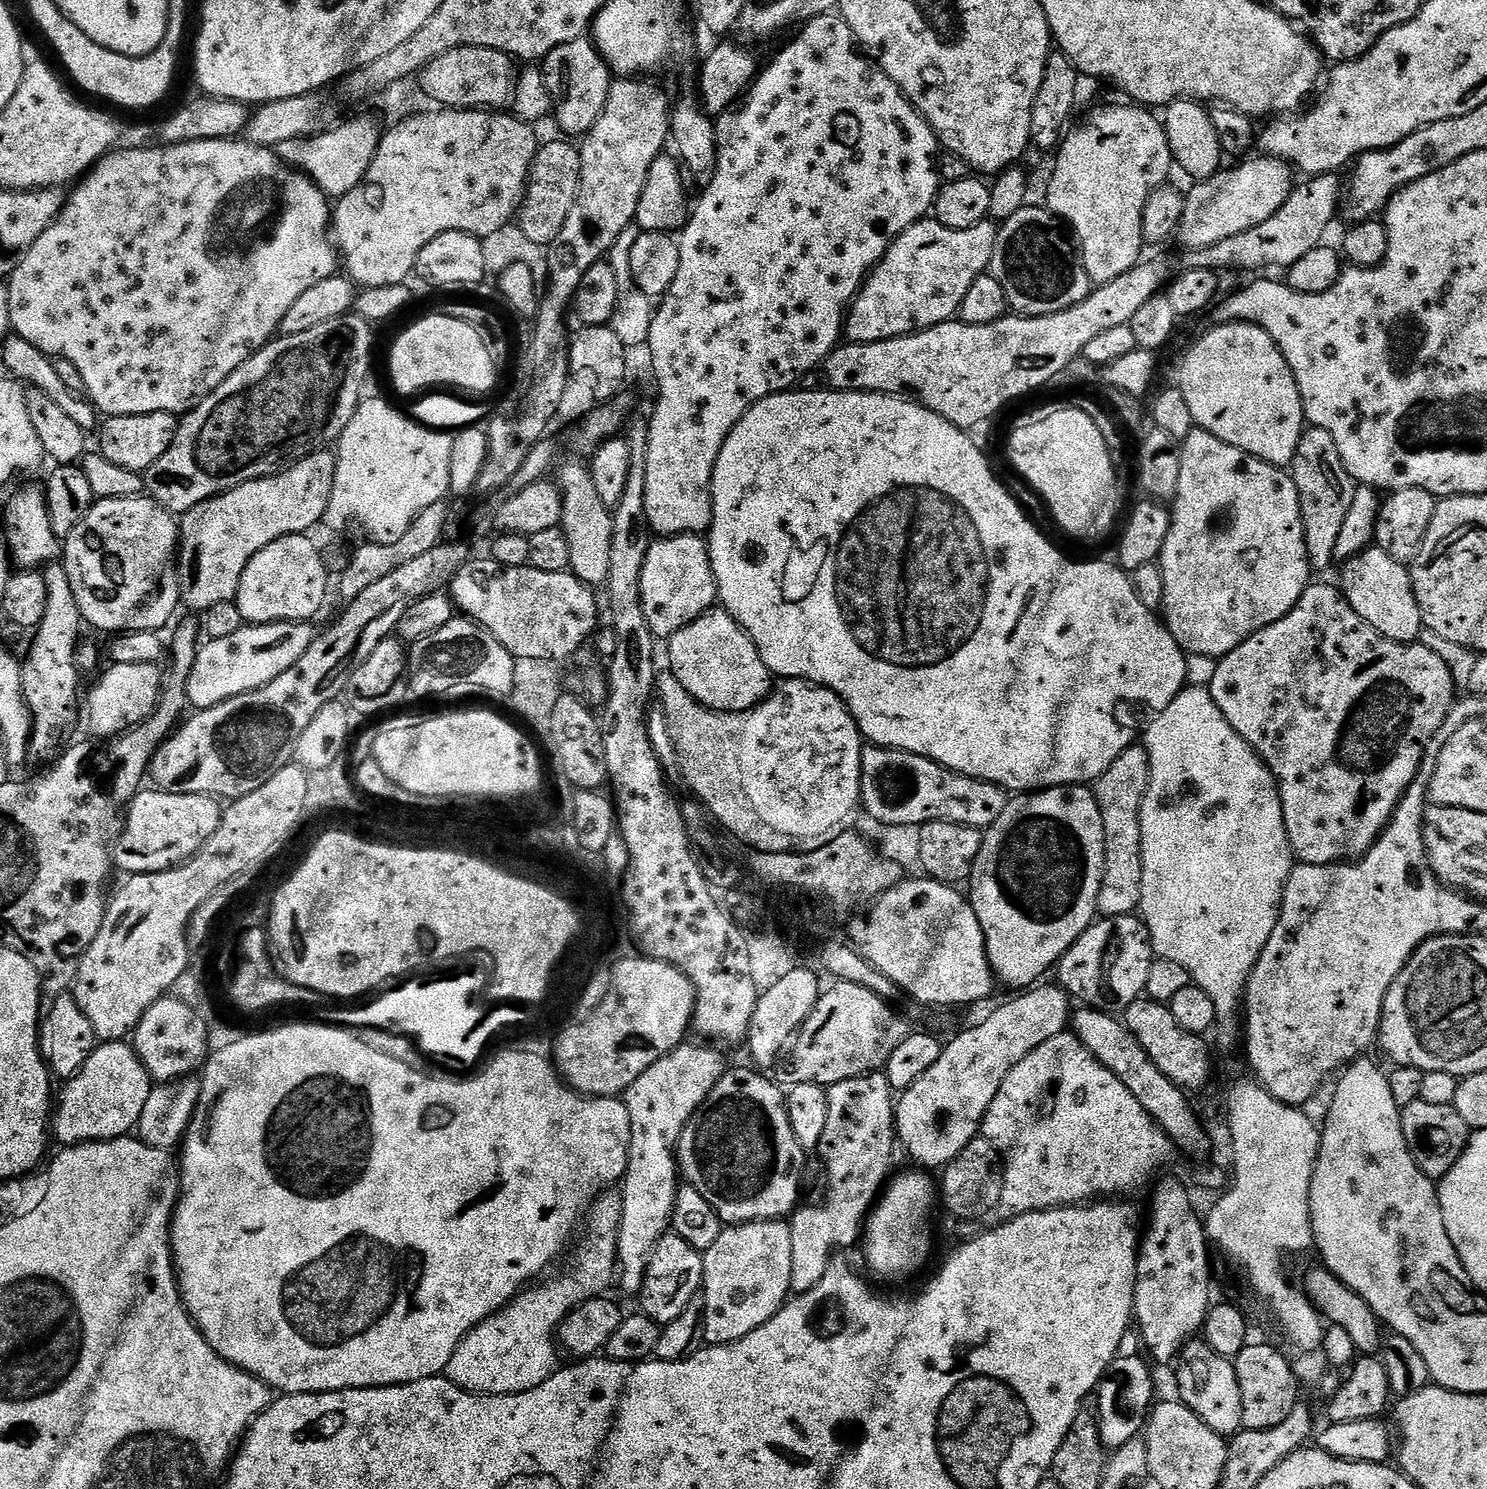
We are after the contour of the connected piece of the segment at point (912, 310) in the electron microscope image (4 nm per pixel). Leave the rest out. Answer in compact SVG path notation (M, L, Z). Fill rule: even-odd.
M925 218L912 224L888 248L884 259L872 270L853 301L851 315L846 320L847 339L854 344L874 344L899 336L910 336L914 332L925 332L927 328L948 323L959 313L966 294L970 294L970 286L974 286L977 278L989 271L988 263L992 260L995 248L996 228L992 222L982 223L969 232L950 230L935 218Z

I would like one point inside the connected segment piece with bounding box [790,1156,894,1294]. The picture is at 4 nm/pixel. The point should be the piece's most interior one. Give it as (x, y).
(856, 1183)

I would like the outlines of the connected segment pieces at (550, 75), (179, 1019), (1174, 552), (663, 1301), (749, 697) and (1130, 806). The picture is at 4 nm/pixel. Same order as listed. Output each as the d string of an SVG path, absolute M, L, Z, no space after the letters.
M585 38L558 46L543 61L542 71L548 81L548 89L552 91L554 120L560 123L561 130L577 138L591 132L608 104L608 95L614 83L614 73L595 43Z
M165 998L146 1010L140 1025L134 1029L134 1047L153 1081L168 1086L195 1077L207 1064L210 1055L208 1030L210 1024L199 1017L186 1002Z
M1193 427L1191 434L1183 440L1182 448L1184 448L1184 452L1182 451L1180 456L1180 487L1178 495L1175 497L1175 500L1177 499L1176 512L1174 508L1171 513L1172 528L1168 532L1158 561L1160 573L1164 576L1162 619L1185 653L1191 654L1193 657L1196 655L1223 658L1241 648L1247 640L1253 639L1264 629L1279 623L1284 616L1288 616L1293 608L1300 603L1300 599L1308 589L1314 576L1314 569L1308 557L1308 538L1304 533L1304 506L1300 501L1296 481L1283 467L1267 464L1265 460L1254 458L1250 454L1214 438L1214 434L1204 431L1203 428Z
M675 1234L665 1235L656 1248L652 1266L640 1291L643 1315L661 1326L667 1326L683 1317L694 1298L699 1297L704 1287L705 1264L703 1253L690 1246L685 1239Z
M726 611L705 612L674 634L667 644L672 668L676 671L675 683L704 708L713 708L716 712L750 712L759 708L773 691L774 677L762 660L758 646Z
M1143 751L1123 752L1106 770L1106 774L1095 781L1094 795L1104 830L1108 834L1104 885L1100 891L1100 912L1108 918L1128 918L1132 911L1140 908L1144 896L1144 859L1142 858L1142 830L1140 829L1140 808L1144 804L1144 793L1148 790L1150 765Z

